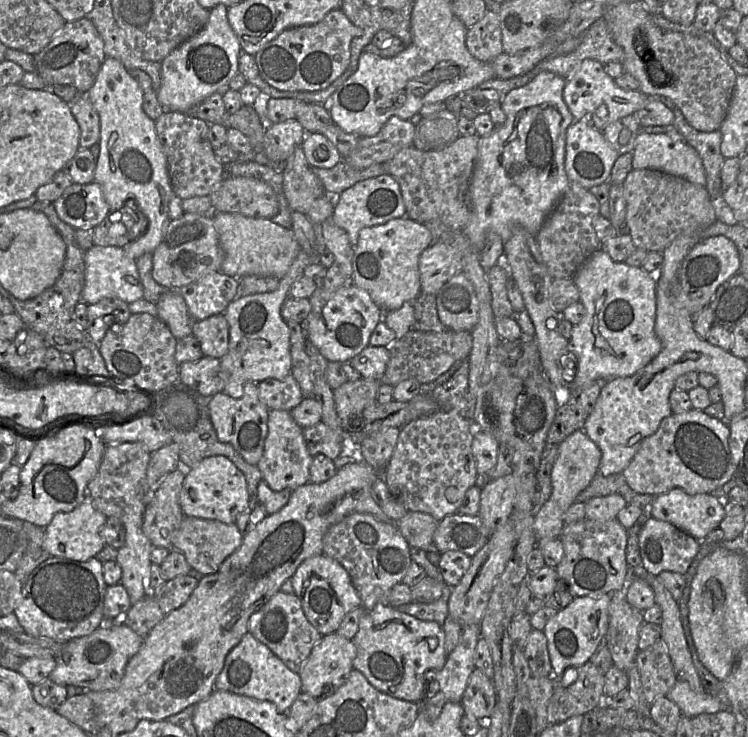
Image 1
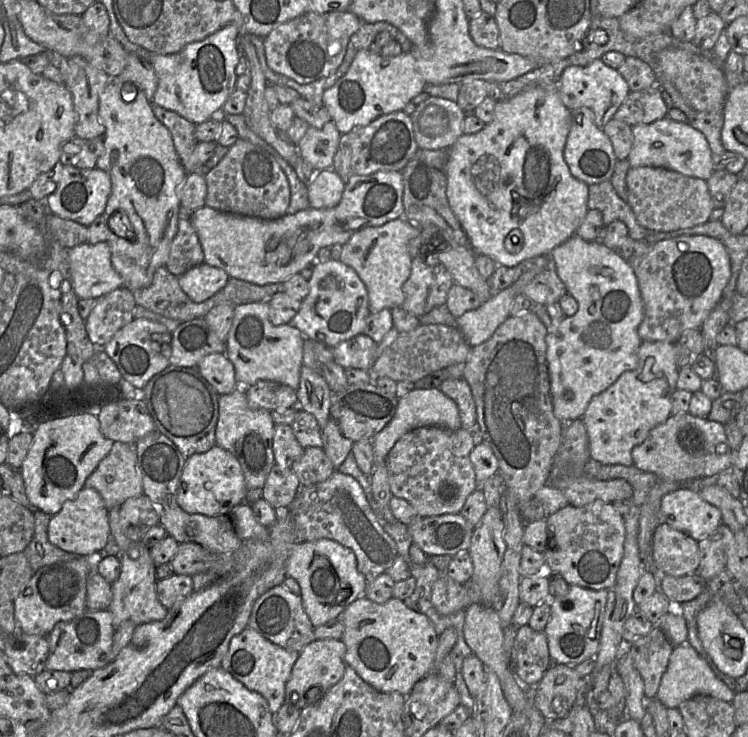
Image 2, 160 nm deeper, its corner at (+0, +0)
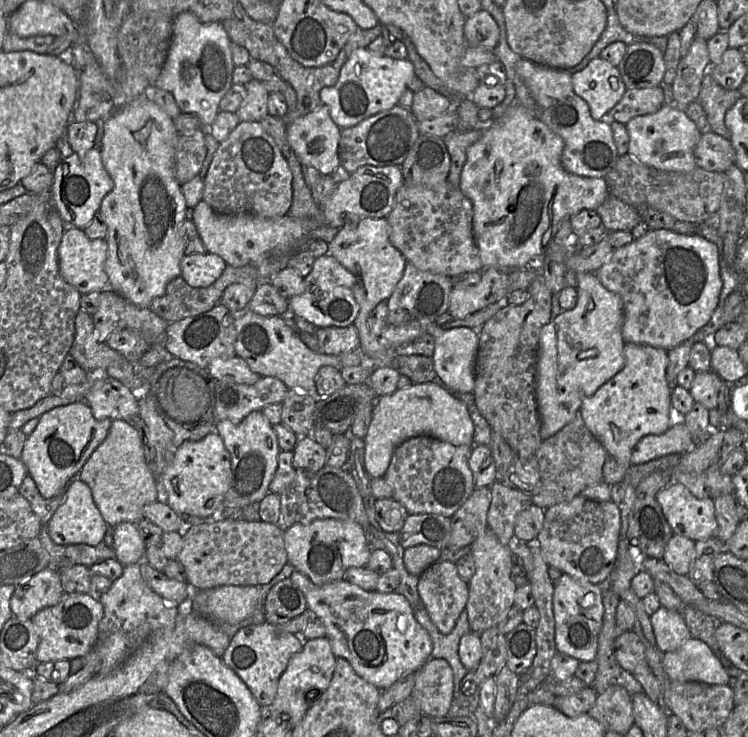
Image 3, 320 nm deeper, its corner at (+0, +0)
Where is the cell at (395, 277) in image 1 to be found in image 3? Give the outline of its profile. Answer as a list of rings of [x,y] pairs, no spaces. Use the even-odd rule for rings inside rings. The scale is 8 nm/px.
[[[364,218],[359,222],[346,223],[329,243],[328,254],[356,277],[354,297],[359,305],[359,313],[353,324],[358,331],[360,349],[374,360],[375,368],[389,367],[391,360],[396,356],[396,347],[385,345],[381,338],[374,336],[368,328],[367,319],[381,301],[389,299],[408,263],[391,243],[390,233],[391,226],[386,218]]]

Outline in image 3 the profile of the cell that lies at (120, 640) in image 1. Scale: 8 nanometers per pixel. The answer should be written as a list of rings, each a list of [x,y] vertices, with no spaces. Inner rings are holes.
[[[65,594],[57,605],[40,610],[32,618],[39,635],[37,664],[85,657],[94,647],[102,617],[102,604],[92,594]]]

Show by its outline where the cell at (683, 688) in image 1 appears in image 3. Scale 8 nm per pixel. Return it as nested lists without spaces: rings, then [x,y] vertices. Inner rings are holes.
[[[689,637],[677,650],[666,652],[663,669],[671,681],[730,685],[731,678],[703,641]]]

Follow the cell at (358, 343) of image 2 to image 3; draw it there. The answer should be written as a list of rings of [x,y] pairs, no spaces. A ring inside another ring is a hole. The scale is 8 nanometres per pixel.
[[[354,324],[347,327],[318,328],[316,337],[320,352],[324,354],[338,355],[360,349],[358,331]]]

